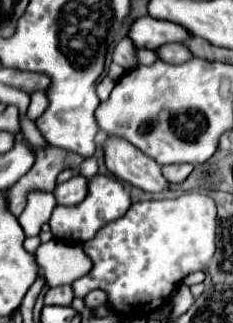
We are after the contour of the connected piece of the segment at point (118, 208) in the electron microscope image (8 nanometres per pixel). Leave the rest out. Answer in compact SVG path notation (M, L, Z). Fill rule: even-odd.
M95 174L87 184L87 198L83 202L79 202L77 206L57 206L53 210L51 220L49 220L51 234L57 240L87 242L97 234L97 230L101 226L121 218L129 208L131 208L131 198L129 198L127 190L123 188L123 184L119 180L105 176L105 174Z

